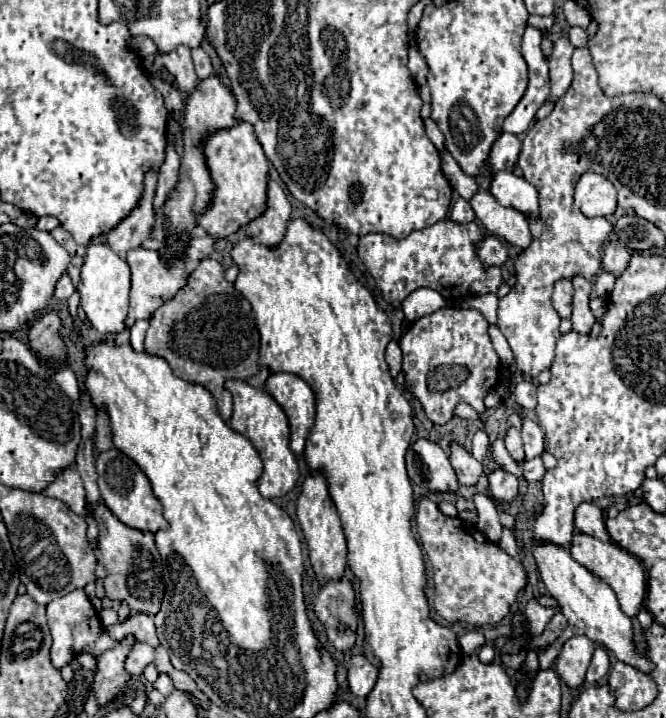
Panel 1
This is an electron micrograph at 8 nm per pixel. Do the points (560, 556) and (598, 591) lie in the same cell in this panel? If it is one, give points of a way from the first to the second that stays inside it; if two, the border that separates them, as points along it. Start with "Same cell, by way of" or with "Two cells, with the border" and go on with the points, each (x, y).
Same cell, by way of (580, 574), (600, 590)

